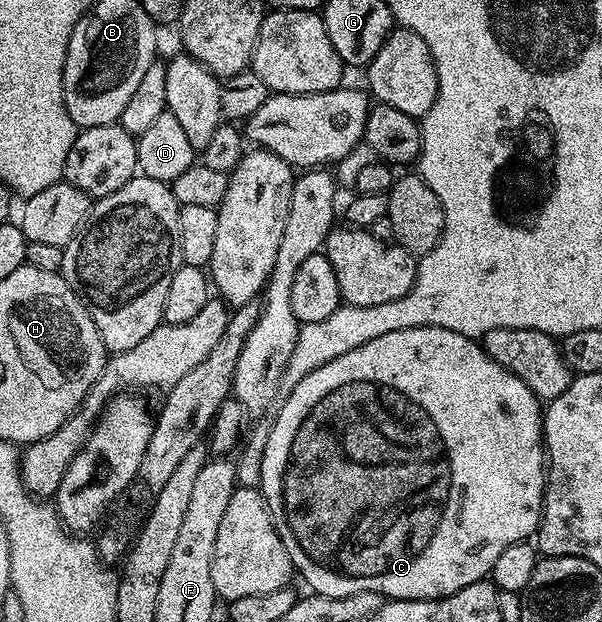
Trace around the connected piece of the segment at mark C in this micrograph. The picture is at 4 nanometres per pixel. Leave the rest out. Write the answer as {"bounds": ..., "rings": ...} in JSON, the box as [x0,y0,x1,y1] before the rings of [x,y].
{"bounds":[258,327,545,599],"rings":[[[414,327],[413,329],[397,329],[393,333],[385,333],[385,337],[376,337],[374,341],[369,341],[349,353],[345,357],[337,357],[321,369],[313,369],[309,377],[305,377],[299,384],[286,394],[283,408],[273,417],[271,432],[267,435],[265,443],[265,457],[261,457],[261,481],[258,490],[262,491],[263,499],[267,502],[267,508],[271,514],[271,520],[275,522],[277,533],[285,545],[285,553],[289,553],[291,566],[296,572],[303,574],[303,579],[308,583],[310,590],[317,595],[324,595],[332,599],[333,597],[349,597],[353,593],[365,593],[372,591],[378,595],[392,599],[443,599],[446,595],[457,593],[474,583],[482,583],[490,576],[493,569],[493,561],[509,549],[509,545],[530,540],[538,532],[539,520],[543,513],[543,489],[545,486],[545,444],[543,441],[543,412],[539,400],[513,373],[509,373],[497,361],[493,361],[487,356],[486,351],[476,340],[465,337],[461,333],[453,333],[453,329],[441,329],[440,327]]]}

